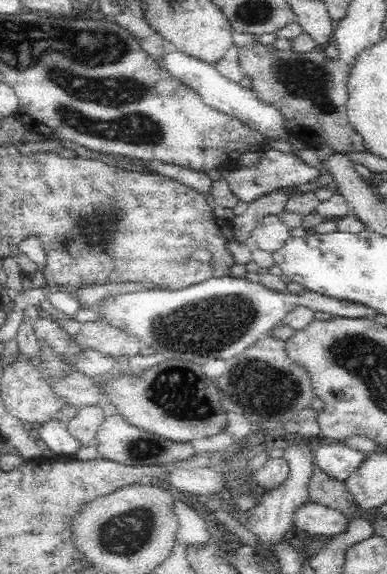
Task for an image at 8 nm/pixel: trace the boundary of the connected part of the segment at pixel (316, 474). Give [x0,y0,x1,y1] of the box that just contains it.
[306,459,360,518]

